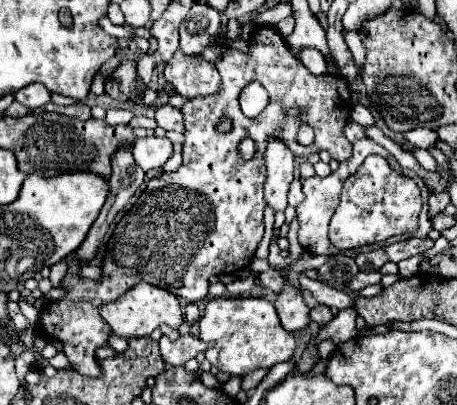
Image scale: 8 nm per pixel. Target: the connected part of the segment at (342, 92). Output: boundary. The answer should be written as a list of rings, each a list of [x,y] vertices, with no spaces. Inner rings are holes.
[[[264,27],[254,29],[254,33],[248,41],[248,53],[228,47],[220,55],[220,61],[216,61],[216,69],[222,77],[220,93],[216,93],[212,97],[204,97],[204,99],[188,99],[184,103],[184,107],[180,109],[184,115],[184,127],[186,127],[186,133],[184,133],[186,141],[184,141],[184,149],[182,149],[184,161],[182,161],[180,169],[174,173],[162,173],[162,175],[150,179],[146,191],[138,197],[134,207],[116,225],[116,229],[108,241],[108,247],[106,247],[102,279],[90,281],[90,279],[66,275],[62,287],[68,289],[70,293],[62,301],[56,301],[56,303],[50,303],[48,307],[44,307],[40,313],[42,325],[38,323],[38,327],[40,327],[42,335],[56,337],[64,345],[70,365],[76,371],[80,371],[82,375],[88,375],[88,377],[100,375],[100,367],[94,359],[94,349],[106,345],[106,339],[112,333],[110,327],[100,317],[100,305],[114,303],[120,295],[124,295],[126,291],[136,287],[140,281],[162,287],[186,301],[200,301],[208,295],[208,279],[212,275],[240,271],[252,261],[254,251],[256,251],[260,239],[264,237],[264,221],[262,221],[264,207],[266,207],[266,201],[262,197],[262,187],[264,187],[264,177],[266,177],[264,151],[266,151],[270,137],[288,133],[288,139],[292,137],[292,155],[294,157],[304,157],[306,153],[312,153],[312,151],[328,151],[330,157],[336,161],[350,159],[350,141],[344,137],[344,127],[348,125],[350,111],[352,111],[348,83],[346,81],[338,83],[336,75],[308,73],[306,67],[300,65],[298,59],[294,59],[294,55],[290,53],[290,49],[280,33],[274,33],[274,29],[264,29]],[[250,81],[262,83],[262,87],[270,95],[268,107],[256,119],[244,117],[240,111],[240,105],[238,105],[238,95]],[[290,107],[306,109],[306,119],[290,117],[286,113]],[[222,117],[228,117],[232,121],[232,129],[226,133],[220,133],[216,129]],[[300,123],[308,123],[314,129],[316,141],[310,147],[302,147],[296,143],[296,133],[298,133]],[[244,137],[252,137],[258,143],[256,157],[248,163],[244,163],[236,151],[240,139],[244,139]]]

